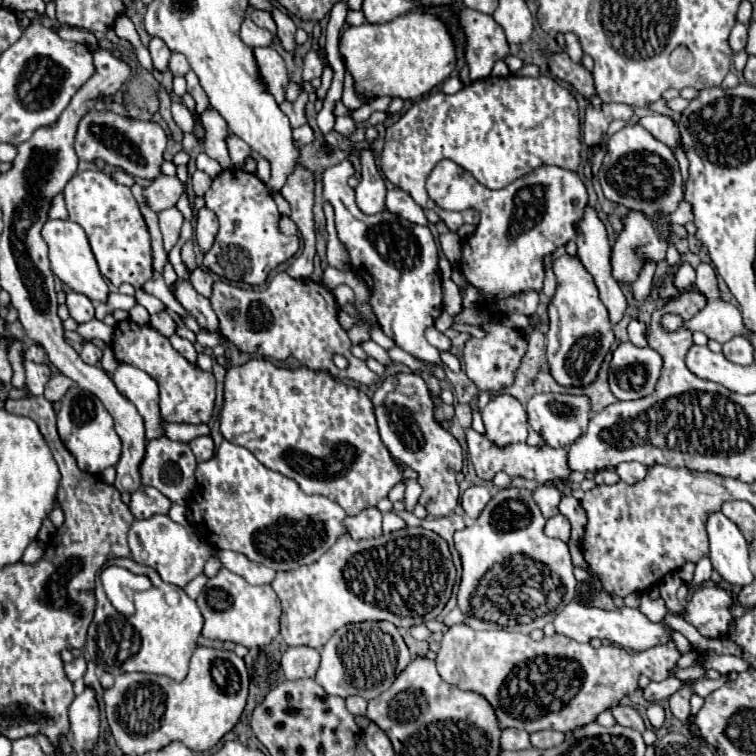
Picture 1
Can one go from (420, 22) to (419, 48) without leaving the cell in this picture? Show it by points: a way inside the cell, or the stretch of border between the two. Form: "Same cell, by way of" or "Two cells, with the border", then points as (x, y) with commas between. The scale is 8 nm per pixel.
Same cell, by way of (424, 43)

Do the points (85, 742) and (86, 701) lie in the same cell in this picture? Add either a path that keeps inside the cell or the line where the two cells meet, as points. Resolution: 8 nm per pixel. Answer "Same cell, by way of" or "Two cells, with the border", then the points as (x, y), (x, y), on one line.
Same cell, by way of (78, 723)

